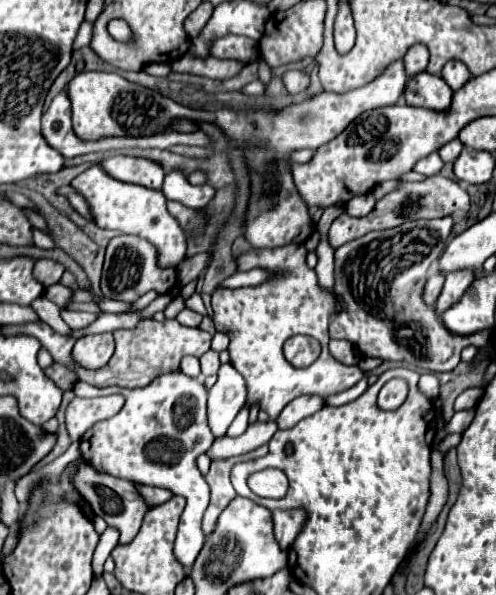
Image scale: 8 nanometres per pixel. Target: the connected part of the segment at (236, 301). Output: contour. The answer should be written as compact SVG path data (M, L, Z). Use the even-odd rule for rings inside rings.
M305 245L251 249L237 259L237 267L241 271L251 267L271 267L273 271L287 269L287 275L279 275L279 279L271 279L271 283L263 283L259 287L219 287L213 291L213 321L217 331L227 333L231 339L231 365L247 383L247 405L259 405L259 409L265 411L271 421L277 421L283 407L299 395L319 395L325 399L353 387L365 375L357 365L343 365L329 353L327 327L331 315L335 313L337 299L331 291L319 285L315 271L305 265L305 255ZM293 335L315 337L321 345L321 355L305 369L291 367L291 363L287 363L283 357L283 343Z

